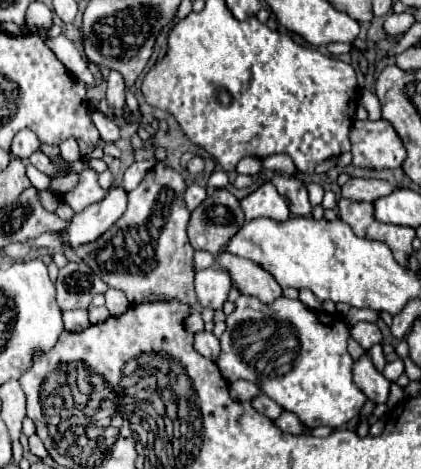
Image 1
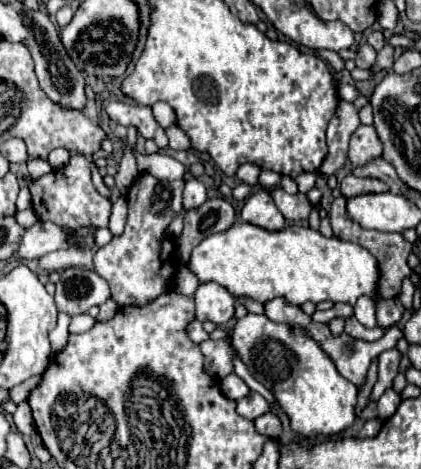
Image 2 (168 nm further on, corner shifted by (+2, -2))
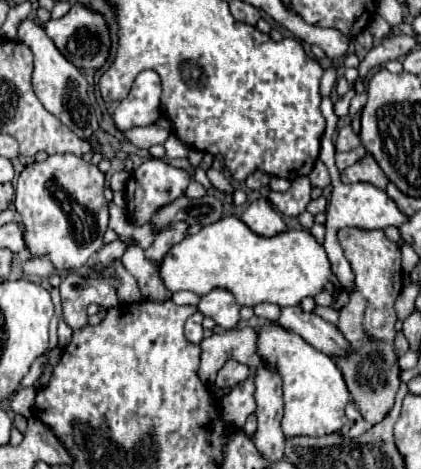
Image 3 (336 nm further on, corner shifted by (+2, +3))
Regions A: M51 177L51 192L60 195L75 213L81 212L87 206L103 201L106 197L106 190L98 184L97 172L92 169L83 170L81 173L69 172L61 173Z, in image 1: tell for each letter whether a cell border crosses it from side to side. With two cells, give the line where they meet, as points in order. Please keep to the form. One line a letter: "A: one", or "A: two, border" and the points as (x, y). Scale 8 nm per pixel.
A: two, border (79, 173), (79, 178), (74, 188), (60, 195)

